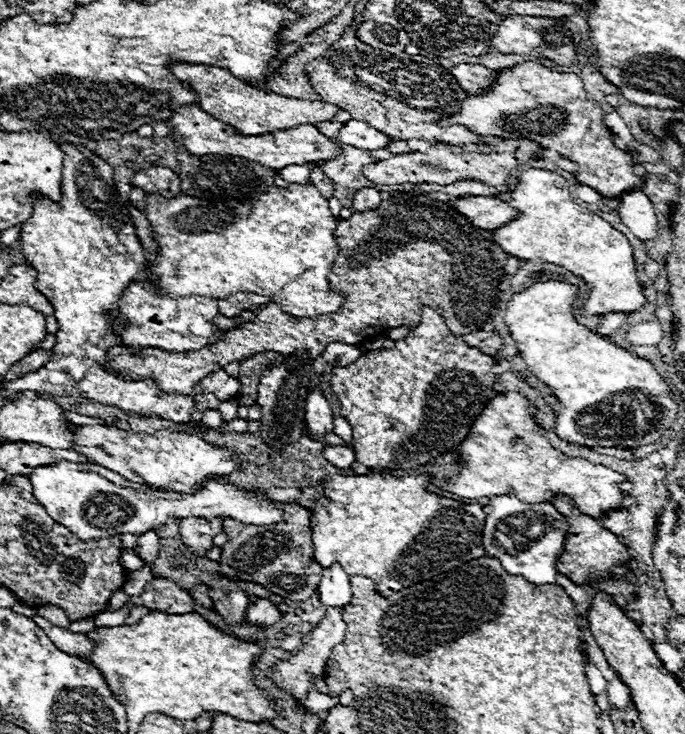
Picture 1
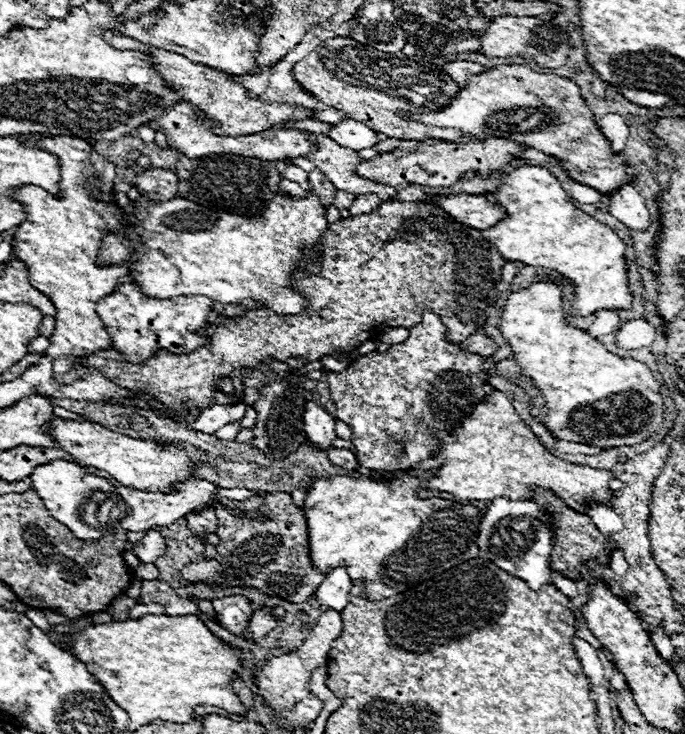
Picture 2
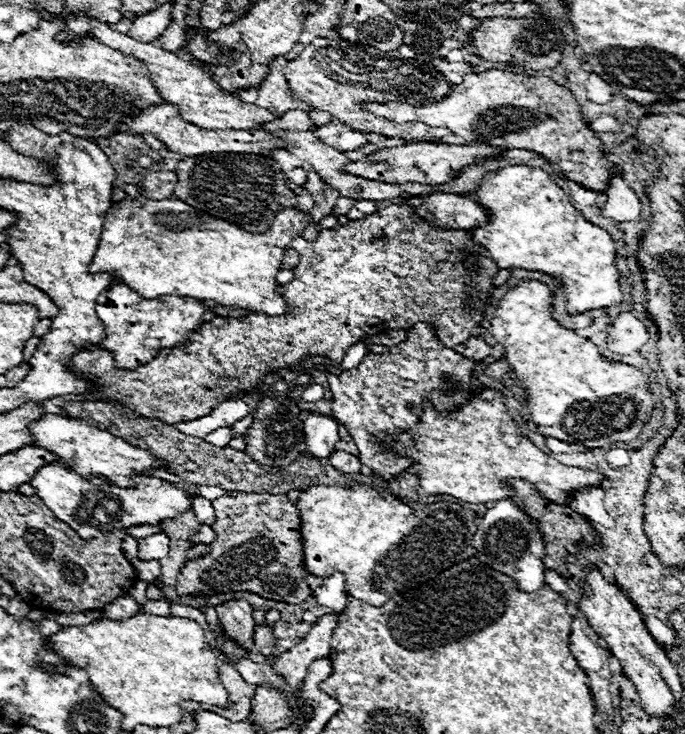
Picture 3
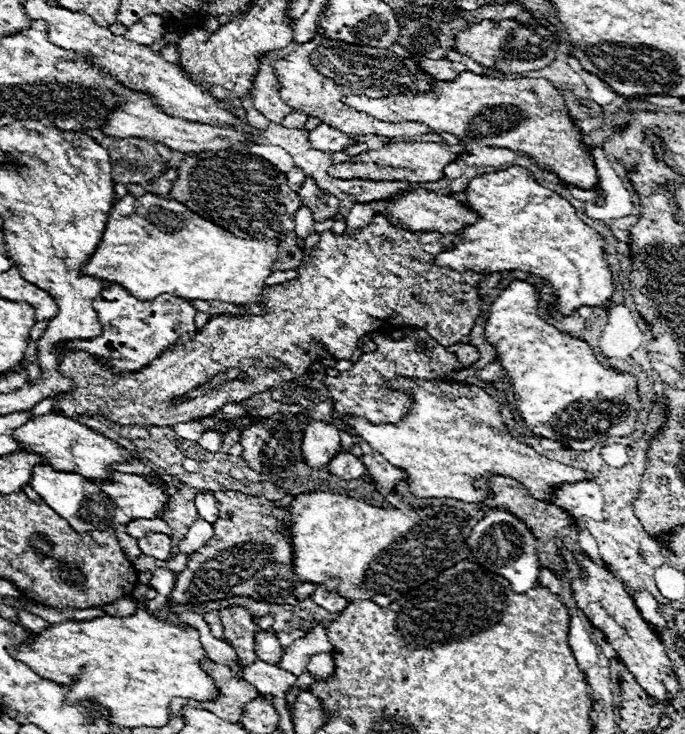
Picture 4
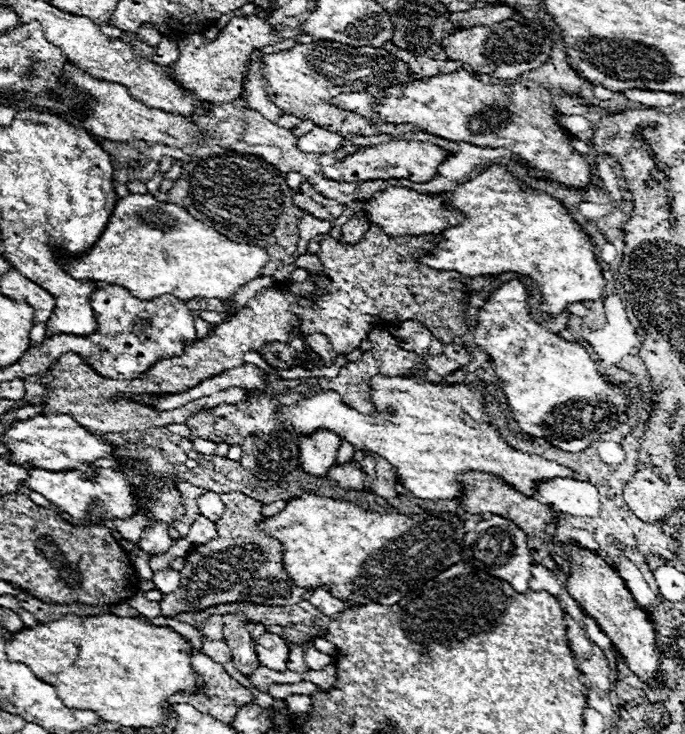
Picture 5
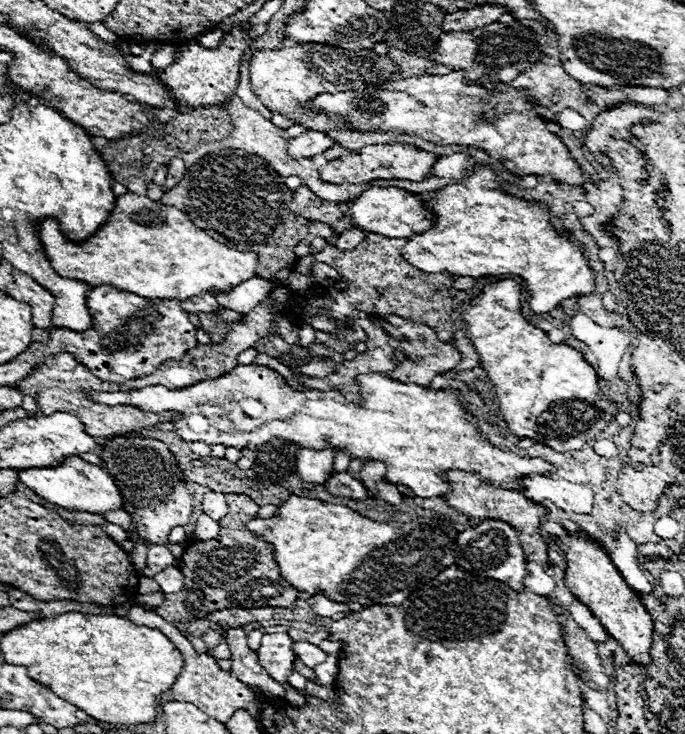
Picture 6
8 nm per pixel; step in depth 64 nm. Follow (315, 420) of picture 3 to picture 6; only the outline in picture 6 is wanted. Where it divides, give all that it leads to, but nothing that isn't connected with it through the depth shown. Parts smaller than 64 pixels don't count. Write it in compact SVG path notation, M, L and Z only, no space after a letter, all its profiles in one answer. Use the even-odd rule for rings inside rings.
M300 448L296 454L296 470L306 482L314 484L324 484L326 478L332 474L332 464L334 464L336 450L310 450L310 448Z

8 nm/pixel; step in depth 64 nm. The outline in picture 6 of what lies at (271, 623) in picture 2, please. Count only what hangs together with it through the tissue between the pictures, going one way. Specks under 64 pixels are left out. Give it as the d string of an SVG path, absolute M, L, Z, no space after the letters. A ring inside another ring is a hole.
M264 634L262 644L256 650L260 666L278 682L286 684L286 676L292 674L294 664L294 652L292 652L292 640L288 634Z

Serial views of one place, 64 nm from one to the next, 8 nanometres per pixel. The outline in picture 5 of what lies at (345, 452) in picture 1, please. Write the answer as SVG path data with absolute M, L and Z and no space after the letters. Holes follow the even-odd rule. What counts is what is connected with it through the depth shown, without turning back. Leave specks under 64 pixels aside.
M350 460L346 464L334 464L332 470L328 472L328 476L332 480L336 480L342 488L350 488L350 490L362 490L364 480L366 480L366 474L354 460Z

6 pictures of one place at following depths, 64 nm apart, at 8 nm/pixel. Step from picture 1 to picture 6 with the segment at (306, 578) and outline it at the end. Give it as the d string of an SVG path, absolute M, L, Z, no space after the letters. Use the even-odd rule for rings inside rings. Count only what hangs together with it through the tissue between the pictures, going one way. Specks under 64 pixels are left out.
M226 494L226 504L228 512L218 520L218 538L206 542L190 542L180 558L184 586L176 594L164 594L162 606L156 610L158 616L172 624L178 624L180 620L200 618L222 608L288 608L298 600L300 592L280 576L272 544L256 538L250 534L250 530L246 530L246 522L256 516L260 506L246 494Z

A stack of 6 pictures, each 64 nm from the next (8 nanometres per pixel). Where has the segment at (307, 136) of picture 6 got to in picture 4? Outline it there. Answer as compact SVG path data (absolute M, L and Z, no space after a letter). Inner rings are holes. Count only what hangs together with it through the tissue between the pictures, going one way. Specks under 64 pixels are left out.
M320 124L310 132L310 144L318 150L328 150L328 152L342 152L348 146L356 144L356 140L328 124Z

